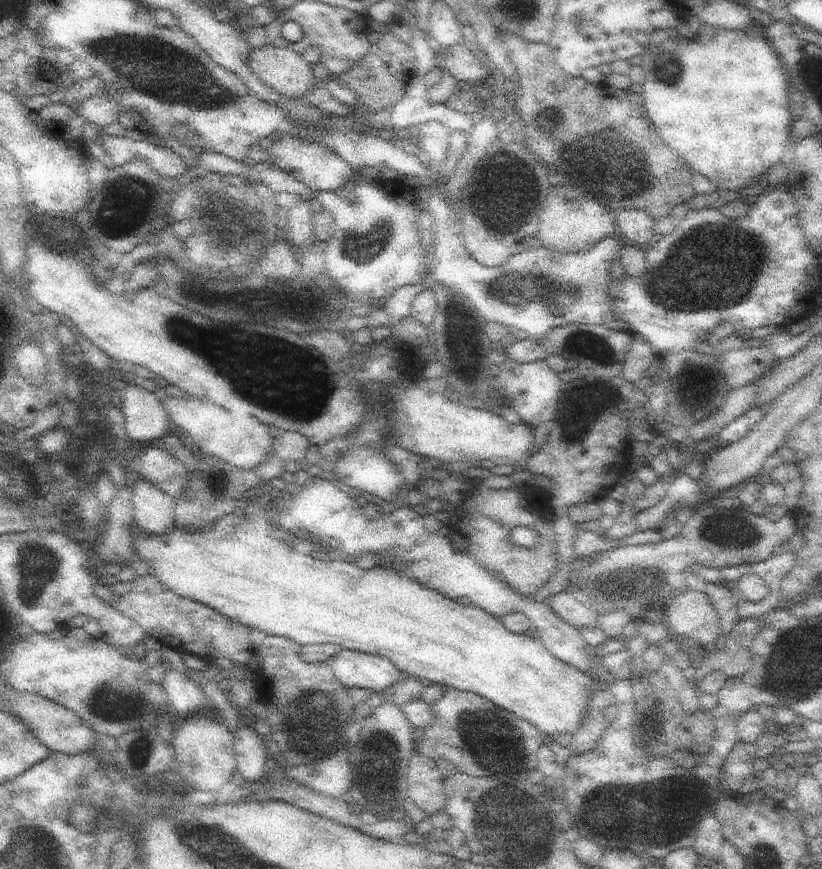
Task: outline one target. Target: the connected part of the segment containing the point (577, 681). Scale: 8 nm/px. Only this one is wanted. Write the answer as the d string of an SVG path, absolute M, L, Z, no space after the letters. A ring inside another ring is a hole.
M254 502L244 503L242 507L231 511L227 515L221 516L216 519L204 532L194 534L194 532L180 530L174 526L169 531L163 532L159 535L150 533L141 533L138 531L135 536L135 554L136 559L144 560L151 568L151 572L155 577L166 585L171 591L174 591L180 596L189 598L193 601L201 602L202 604L210 606L215 611L222 613L229 619L241 622L248 628L259 628L268 635L278 635L281 637L288 637L300 646L314 643L336 643L342 649L350 649L355 651L362 651L370 653L371 655L382 655L389 658L392 664L400 670L405 676L412 676L419 678L421 681L428 684L441 684L445 689L455 688L463 691L472 691L476 694L488 698L496 706L532 722L542 734L546 736L556 736L556 734L573 734L583 725L586 719L586 714L589 713L591 708L591 698L593 689L597 685L591 676L585 672L562 662L556 658L541 639L535 639L529 634L514 634L508 630L502 622L500 617L494 616L486 612L483 608L471 605L462 605L456 602L456 599L450 598L438 590L423 585L422 581L416 580L416 577L405 575L405 573L395 571L394 567L388 562L382 562L382 566L376 565L371 569L361 569L354 561L347 561L338 558L330 560L322 560L322 558L314 558L312 554L304 554L300 550L294 550L292 546L284 544L278 536L272 536L274 528L270 524L270 512L266 512L264 508L260 508Z

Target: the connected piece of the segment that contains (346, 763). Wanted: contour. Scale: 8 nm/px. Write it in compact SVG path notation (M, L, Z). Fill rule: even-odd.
M342 746L342 750L311 765L289 766L287 773L291 779L323 795L348 799L347 792L352 782L350 762L350 750L348 746Z

